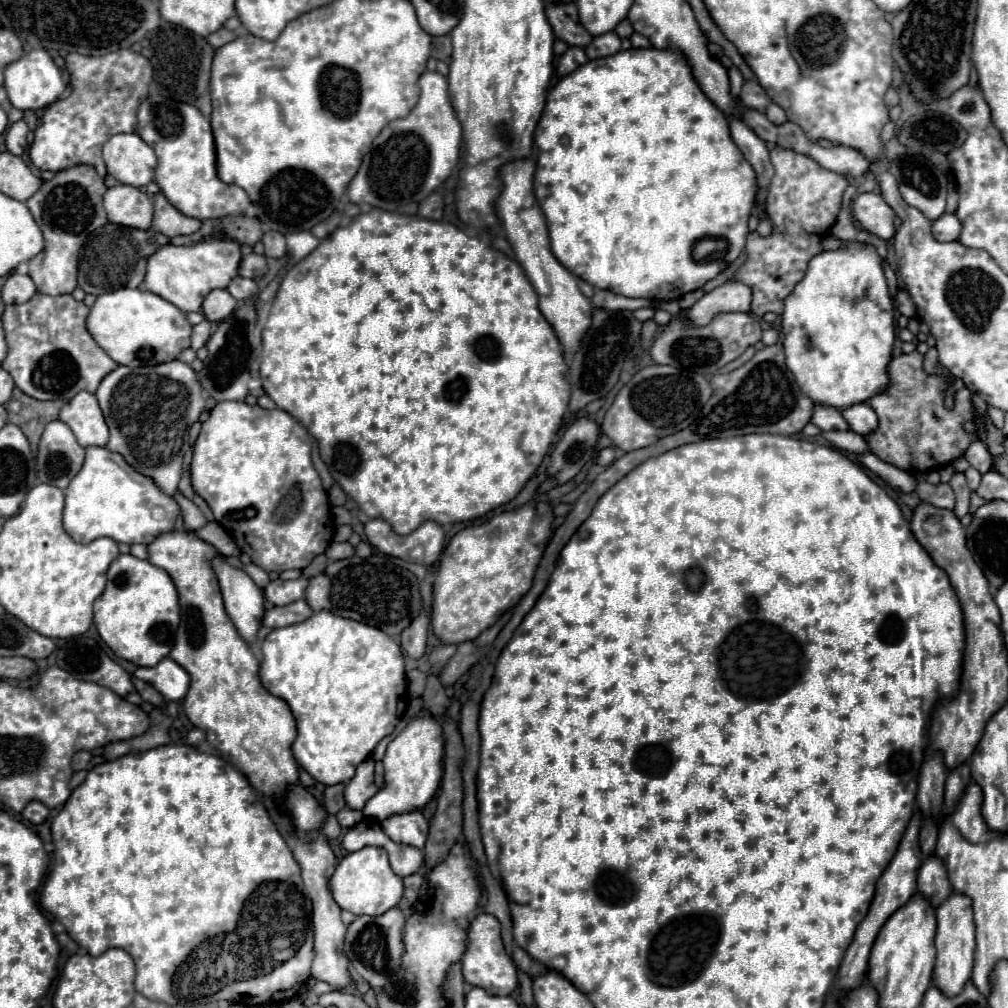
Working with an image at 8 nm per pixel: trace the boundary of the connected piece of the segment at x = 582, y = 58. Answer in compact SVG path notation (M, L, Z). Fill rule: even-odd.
M567 49L567 51L559 57L559 61L557 61L557 75L559 75L559 77L565 77L565 75L573 73L577 67L585 65L587 61L589 61L589 59L587 59L587 55L585 55L583 49Z

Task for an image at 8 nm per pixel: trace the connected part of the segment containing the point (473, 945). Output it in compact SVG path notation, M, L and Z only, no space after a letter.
M479 913L469 925L469 947L461 959L463 979L475 987L485 989L489 995L511 995L519 987L517 967L507 955L501 941L501 925L489 913Z

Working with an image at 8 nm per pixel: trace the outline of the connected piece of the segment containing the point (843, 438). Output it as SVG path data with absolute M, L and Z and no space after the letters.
M849 431L849 433L825 433L827 441L831 441L837 449L843 449L843 451L851 451L851 453L857 453L857 455L863 455L863 453L869 453L869 445L867 441Z

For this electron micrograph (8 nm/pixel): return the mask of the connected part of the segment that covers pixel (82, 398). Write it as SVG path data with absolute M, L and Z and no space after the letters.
M85 391L77 393L77 397L73 397L69 403L61 407L59 421L71 427L81 447L107 445L109 429L93 393L85 393Z

